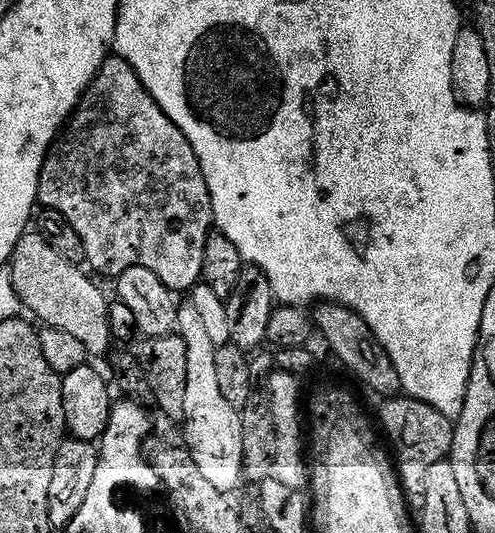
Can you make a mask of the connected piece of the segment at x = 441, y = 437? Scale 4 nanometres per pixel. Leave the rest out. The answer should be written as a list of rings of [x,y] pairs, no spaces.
[[[406,395],[388,398],[381,404],[383,405],[379,409],[379,419],[386,435],[397,451],[397,455],[395,454],[395,466],[400,484],[403,486],[403,496],[406,497],[408,506],[412,510],[422,510],[425,503],[426,472],[429,471],[429,467],[437,462],[446,460],[450,456],[453,435],[455,434],[454,422],[452,418],[441,414],[436,408],[429,407],[424,401],[419,401]]]

